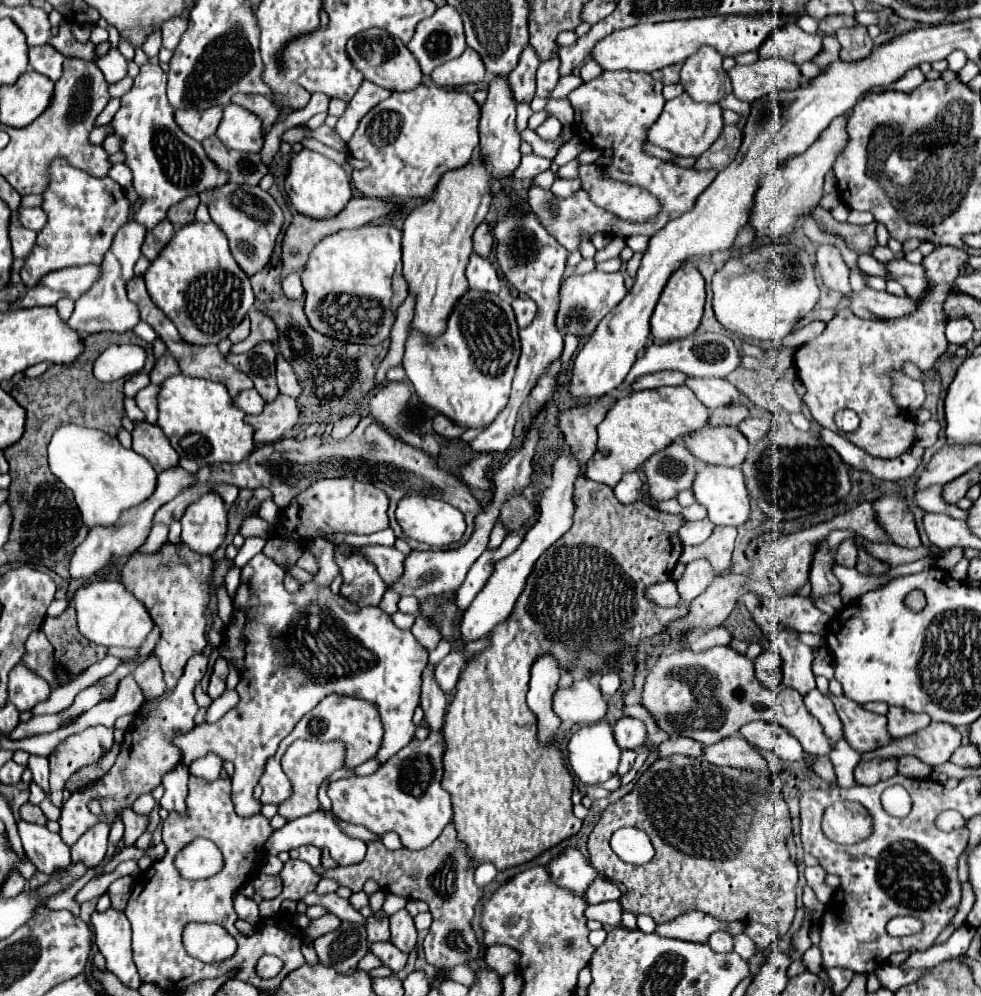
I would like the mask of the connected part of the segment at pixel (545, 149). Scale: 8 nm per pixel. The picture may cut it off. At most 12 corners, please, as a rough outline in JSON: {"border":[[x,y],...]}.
{"border":[[522,130],[522,138],[534,154],[554,158],[562,140],[546,142],[534,130]]}

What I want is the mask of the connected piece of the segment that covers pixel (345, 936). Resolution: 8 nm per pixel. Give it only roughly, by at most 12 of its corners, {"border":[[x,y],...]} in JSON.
{"border":[[342,922],[316,938],[324,966],[354,974],[368,952],[366,928]]}

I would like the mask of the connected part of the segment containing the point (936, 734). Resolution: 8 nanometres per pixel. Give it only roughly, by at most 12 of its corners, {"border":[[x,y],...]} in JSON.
{"border":[[930,722],[906,738],[894,738],[868,758],[912,754],[940,766],[960,746],[958,728]]}

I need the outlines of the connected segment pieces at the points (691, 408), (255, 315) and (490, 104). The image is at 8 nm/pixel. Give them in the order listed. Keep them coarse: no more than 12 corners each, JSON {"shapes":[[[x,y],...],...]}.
{"shapes":[[[688,386],[618,398],[586,478],[614,488],[708,424]],[[251,309],[251,331],[230,352],[250,351],[261,341],[275,343],[279,331],[270,317]],[[508,76],[488,78],[480,154],[494,178],[520,164]]]}

